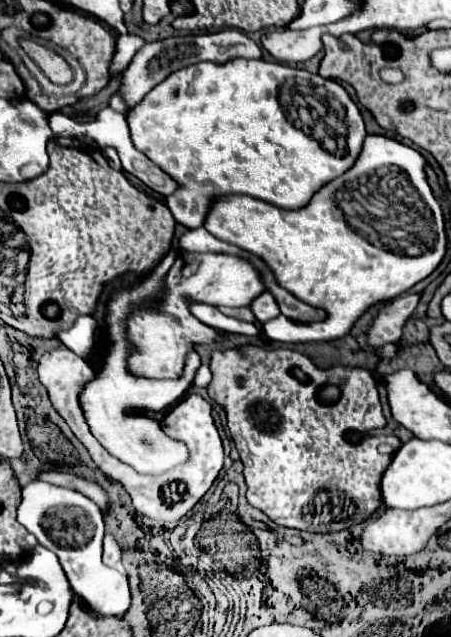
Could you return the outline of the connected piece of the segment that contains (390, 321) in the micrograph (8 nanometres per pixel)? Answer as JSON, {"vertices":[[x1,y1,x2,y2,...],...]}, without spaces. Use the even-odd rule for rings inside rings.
{"vertices":[[402,294,388,302,380,314,374,318,368,334,368,344,372,348,384,346,388,342,398,342,402,336,402,326,418,306,420,294]]}

